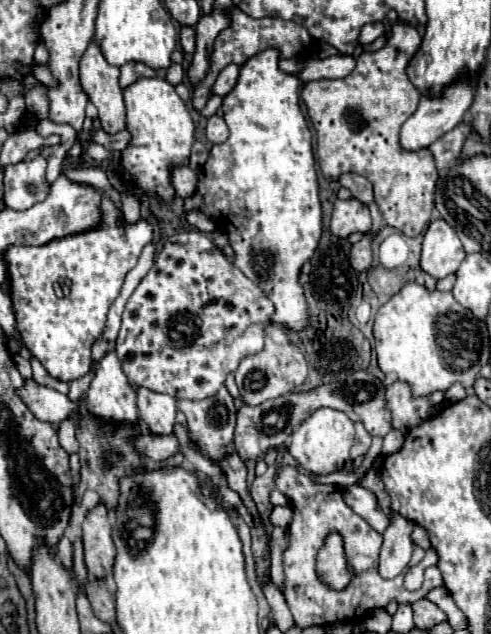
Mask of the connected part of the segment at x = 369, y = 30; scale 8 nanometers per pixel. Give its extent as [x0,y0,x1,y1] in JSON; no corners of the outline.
[359,22,383,46]

